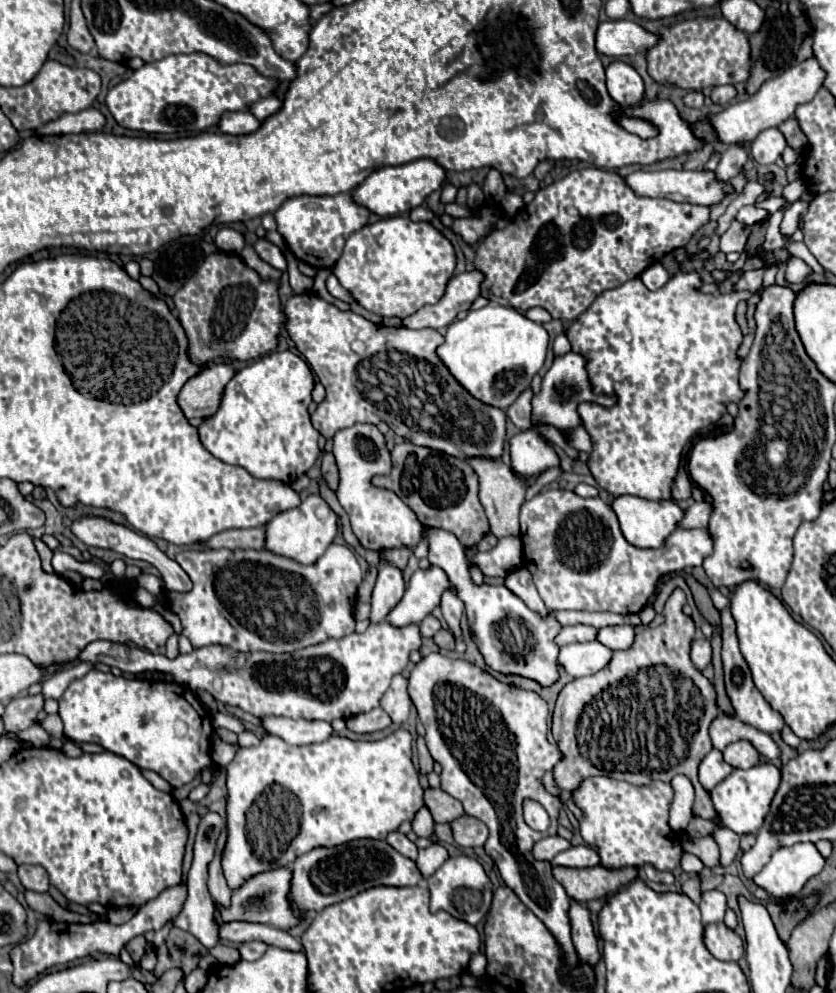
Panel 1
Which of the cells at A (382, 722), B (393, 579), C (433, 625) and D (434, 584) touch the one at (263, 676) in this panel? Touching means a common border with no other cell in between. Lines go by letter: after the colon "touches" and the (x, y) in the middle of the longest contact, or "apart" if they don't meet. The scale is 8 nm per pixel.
A: touches (362, 713)
B: touches (377, 623)
C: touches (419, 630)
D: touches (401, 625)

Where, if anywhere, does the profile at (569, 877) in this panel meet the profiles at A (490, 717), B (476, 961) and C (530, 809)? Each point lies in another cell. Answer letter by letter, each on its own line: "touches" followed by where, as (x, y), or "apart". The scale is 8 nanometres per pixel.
A: touches (564, 888)
B: apart
C: apart

